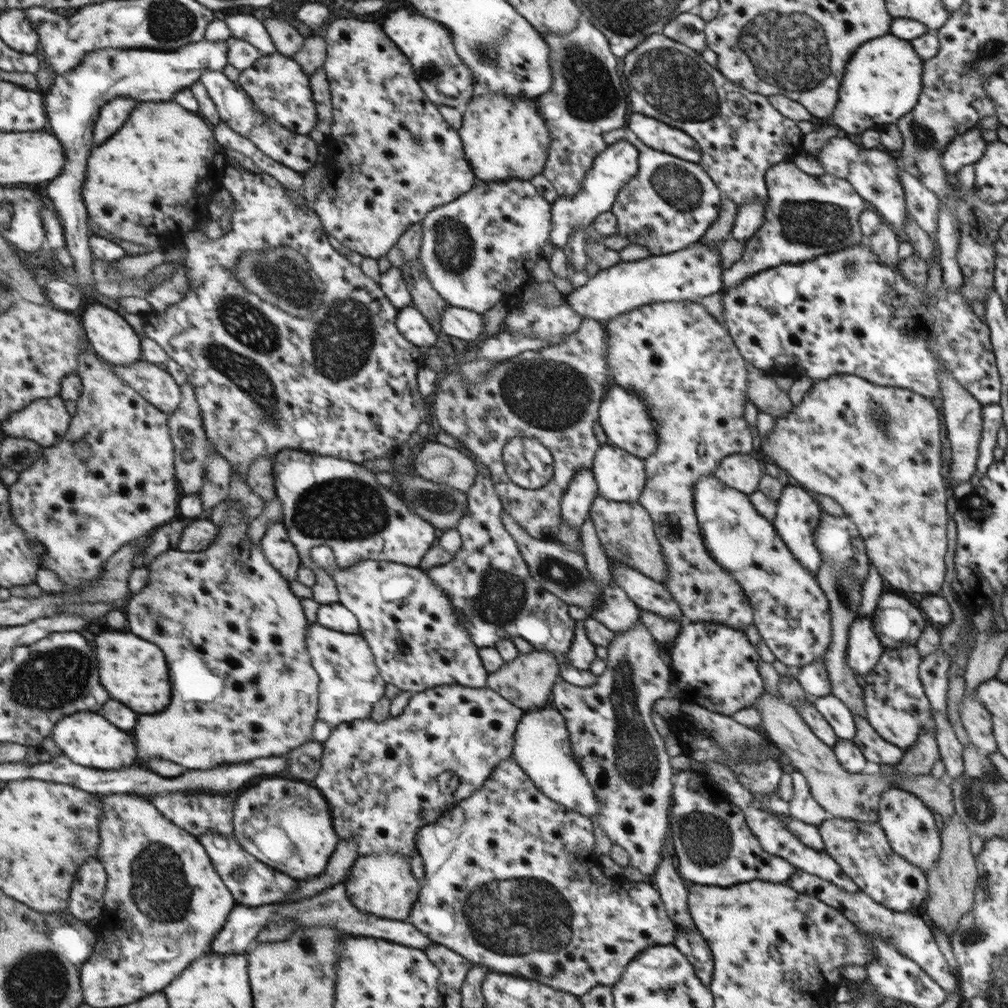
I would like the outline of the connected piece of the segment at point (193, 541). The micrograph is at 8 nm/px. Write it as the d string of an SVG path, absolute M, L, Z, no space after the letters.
M208 516L199 518L184 530L180 549L188 553L204 551L212 547L220 532L219 526Z

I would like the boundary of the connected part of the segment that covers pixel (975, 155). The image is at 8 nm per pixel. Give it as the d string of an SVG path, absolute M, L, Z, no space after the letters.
M978 128L970 129L961 135L956 135L946 146L941 157L942 168L946 174L956 176L962 167L974 165L982 159L988 142L982 138Z

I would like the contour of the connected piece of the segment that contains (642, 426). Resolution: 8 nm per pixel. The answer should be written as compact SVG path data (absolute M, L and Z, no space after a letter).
M616 383L610 387L610 391L606 392L606 398L602 401L598 425L605 430L608 444L622 448L643 460L652 456L658 448L658 432L654 429L651 408L646 407L646 403L638 393L620 387Z

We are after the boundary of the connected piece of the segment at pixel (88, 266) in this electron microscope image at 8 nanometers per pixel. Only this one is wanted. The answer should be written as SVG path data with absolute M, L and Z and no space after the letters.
M206 39L188 44L176 52L107 49L91 53L72 72L58 75L51 93L46 96L46 109L53 132L66 146L67 164L64 173L46 184L46 187L52 206L63 220L68 249L78 274L76 284L80 287L90 292L96 290L100 283L94 276L96 256L91 245L91 216L84 200L84 184L88 179L89 161L96 146L94 130L105 106L122 96L134 96L142 102L174 101L178 93L202 81L206 70L223 71L229 64L229 49L229 42L211 42Z

